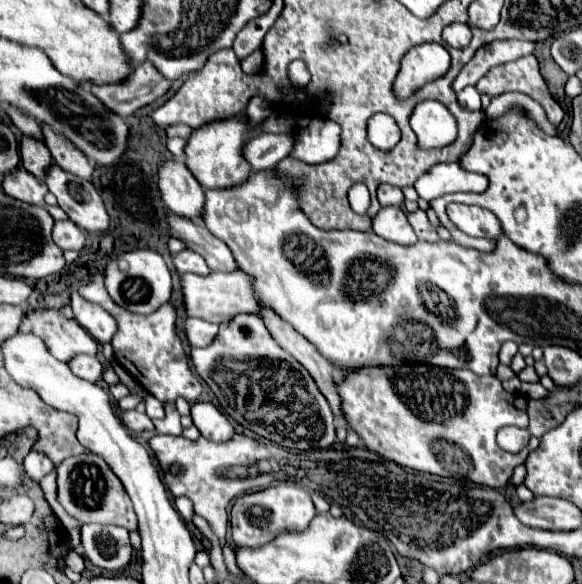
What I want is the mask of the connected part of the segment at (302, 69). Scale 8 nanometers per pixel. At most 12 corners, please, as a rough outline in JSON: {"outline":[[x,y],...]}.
{"outline":[[295,60],[289,64],[289,78],[293,84],[305,86],[311,80],[305,62]]}

